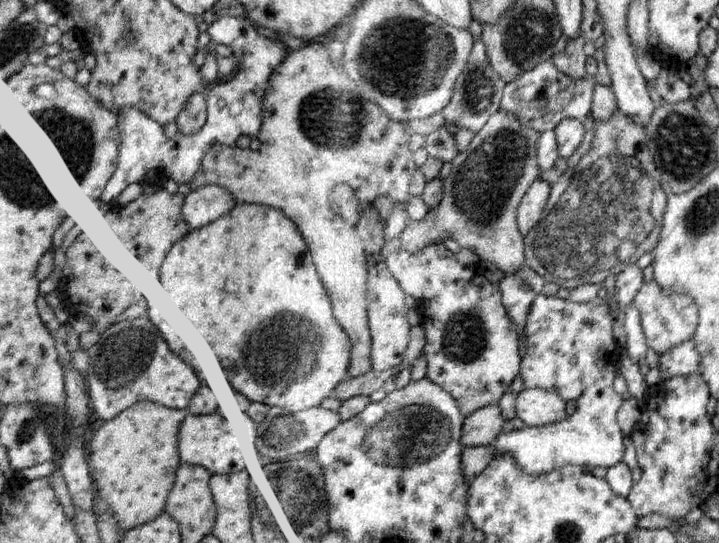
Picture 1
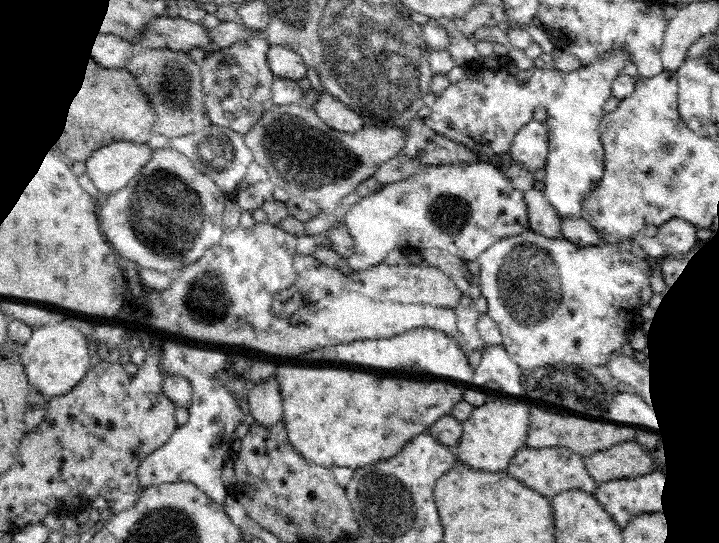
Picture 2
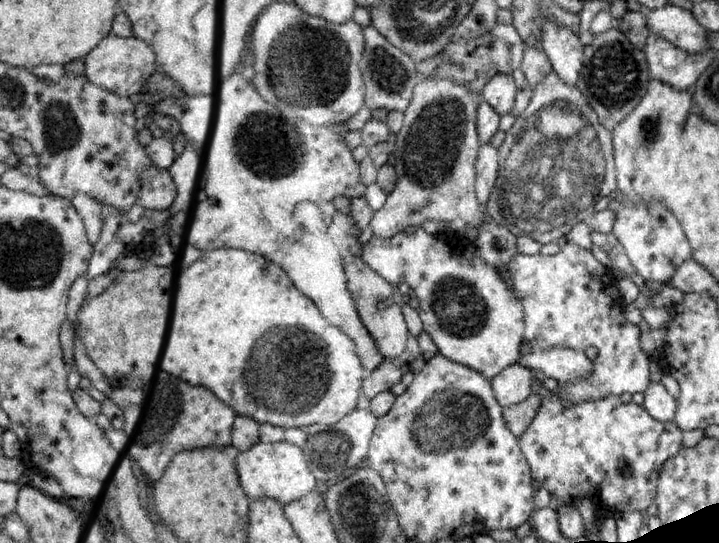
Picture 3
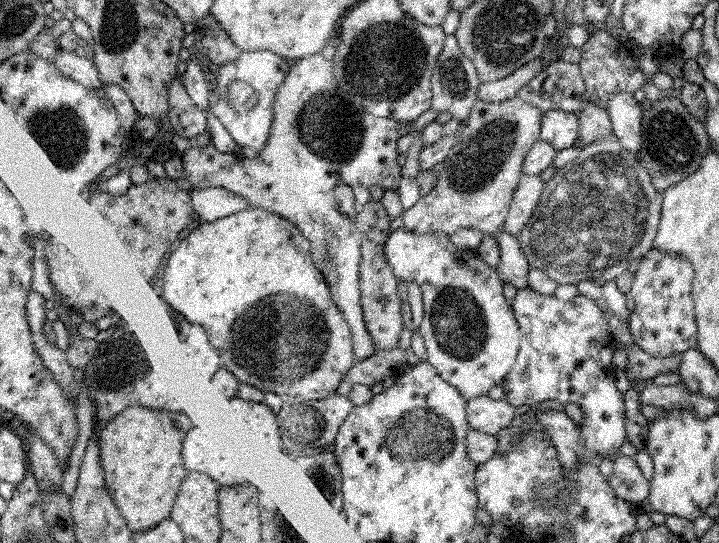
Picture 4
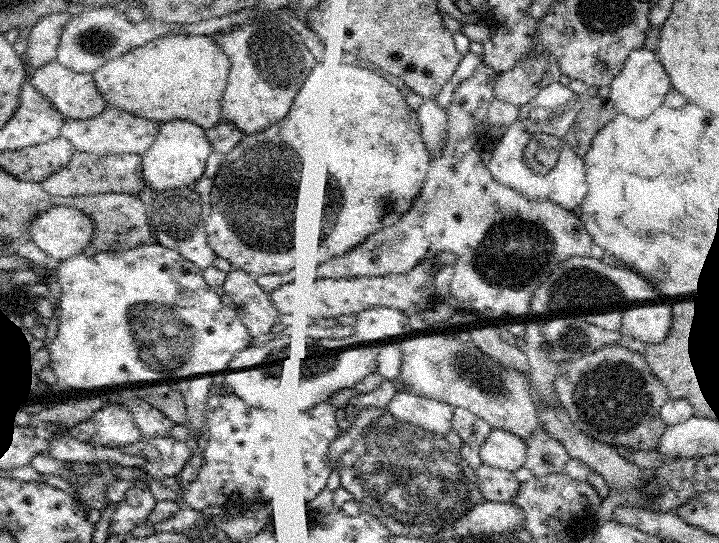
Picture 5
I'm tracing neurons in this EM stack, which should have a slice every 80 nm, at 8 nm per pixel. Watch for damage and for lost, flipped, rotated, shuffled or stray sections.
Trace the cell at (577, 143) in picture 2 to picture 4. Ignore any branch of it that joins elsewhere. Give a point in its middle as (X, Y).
(567, 353)

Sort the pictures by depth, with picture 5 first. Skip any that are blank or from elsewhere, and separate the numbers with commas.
5, 4, 3, 1, 2

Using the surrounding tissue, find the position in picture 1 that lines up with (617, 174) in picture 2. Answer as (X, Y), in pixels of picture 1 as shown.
(533, 493)

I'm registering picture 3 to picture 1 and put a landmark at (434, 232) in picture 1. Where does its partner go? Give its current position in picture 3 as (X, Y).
(400, 216)

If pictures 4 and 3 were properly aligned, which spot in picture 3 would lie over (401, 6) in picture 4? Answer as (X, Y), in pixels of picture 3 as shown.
(305, 6)

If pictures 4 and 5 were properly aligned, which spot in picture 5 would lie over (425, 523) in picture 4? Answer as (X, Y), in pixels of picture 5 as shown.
(79, 345)

